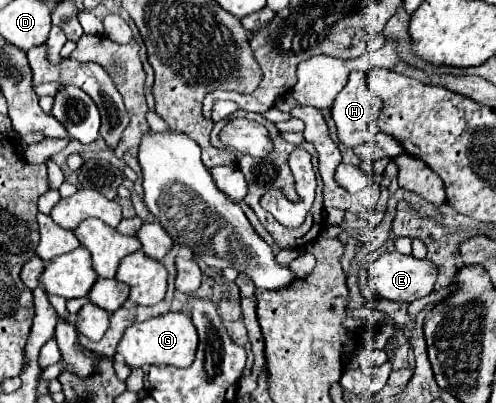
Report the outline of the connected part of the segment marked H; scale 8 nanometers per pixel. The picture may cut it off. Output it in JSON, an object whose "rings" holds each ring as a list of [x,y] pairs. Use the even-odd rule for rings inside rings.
{"rings":[[[352,71],[346,87],[336,95],[332,103],[332,119],[338,129],[338,139],[346,147],[356,147],[378,133],[376,117],[382,109],[382,101],[366,89],[362,71]]]}

